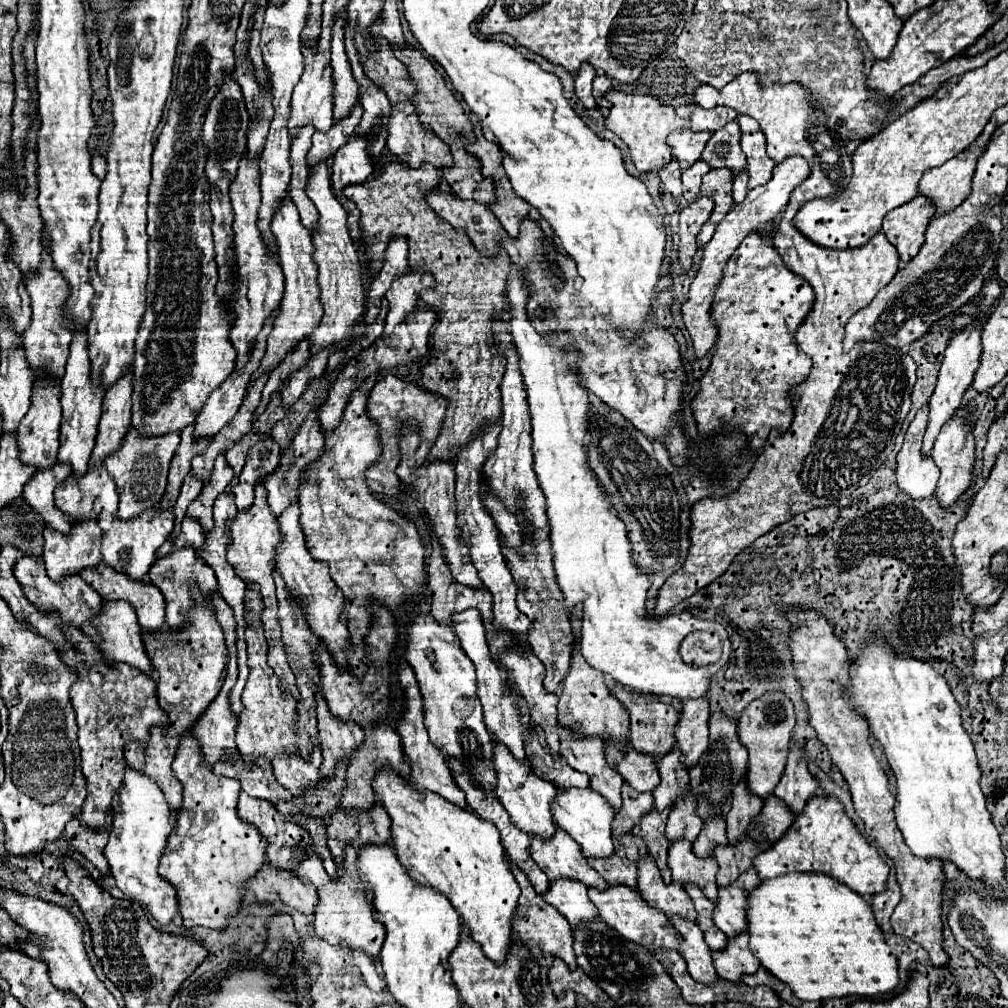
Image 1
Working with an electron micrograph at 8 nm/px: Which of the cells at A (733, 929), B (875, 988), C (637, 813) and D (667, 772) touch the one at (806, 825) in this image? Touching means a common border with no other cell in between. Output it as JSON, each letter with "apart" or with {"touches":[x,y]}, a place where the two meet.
{"A":{"touches":[757,873]},"B":{"touches":[823,874]},"C":"apart","D":"apart"}

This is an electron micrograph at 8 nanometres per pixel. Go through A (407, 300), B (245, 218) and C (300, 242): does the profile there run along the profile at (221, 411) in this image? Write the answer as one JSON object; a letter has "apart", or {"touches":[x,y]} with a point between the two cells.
{"A":"apart","B":{"touches":[253,345]},"C":{"touches":[261,357]}}

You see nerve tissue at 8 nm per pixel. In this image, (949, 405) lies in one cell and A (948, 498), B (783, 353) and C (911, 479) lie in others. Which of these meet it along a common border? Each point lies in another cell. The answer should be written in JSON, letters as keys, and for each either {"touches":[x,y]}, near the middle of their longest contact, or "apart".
{"A":{"touches":[941,429]},"B":"apart","C":{"touches":[924,432]}}

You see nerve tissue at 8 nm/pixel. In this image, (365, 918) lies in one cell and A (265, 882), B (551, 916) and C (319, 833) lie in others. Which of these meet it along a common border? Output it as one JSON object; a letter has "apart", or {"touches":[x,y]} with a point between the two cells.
{"A":{"touches":[313,886]},"B":"apart","C":{"touches":[324,866]}}

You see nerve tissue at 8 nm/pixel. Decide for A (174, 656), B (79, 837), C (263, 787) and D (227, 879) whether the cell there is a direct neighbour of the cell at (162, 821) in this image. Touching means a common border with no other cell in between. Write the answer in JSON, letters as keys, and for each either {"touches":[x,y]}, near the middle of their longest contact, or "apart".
{"A":{"touches":[157,786]},"B":{"touches":[104,854]},"C":"apart","D":{"touches":[164,876]}}

